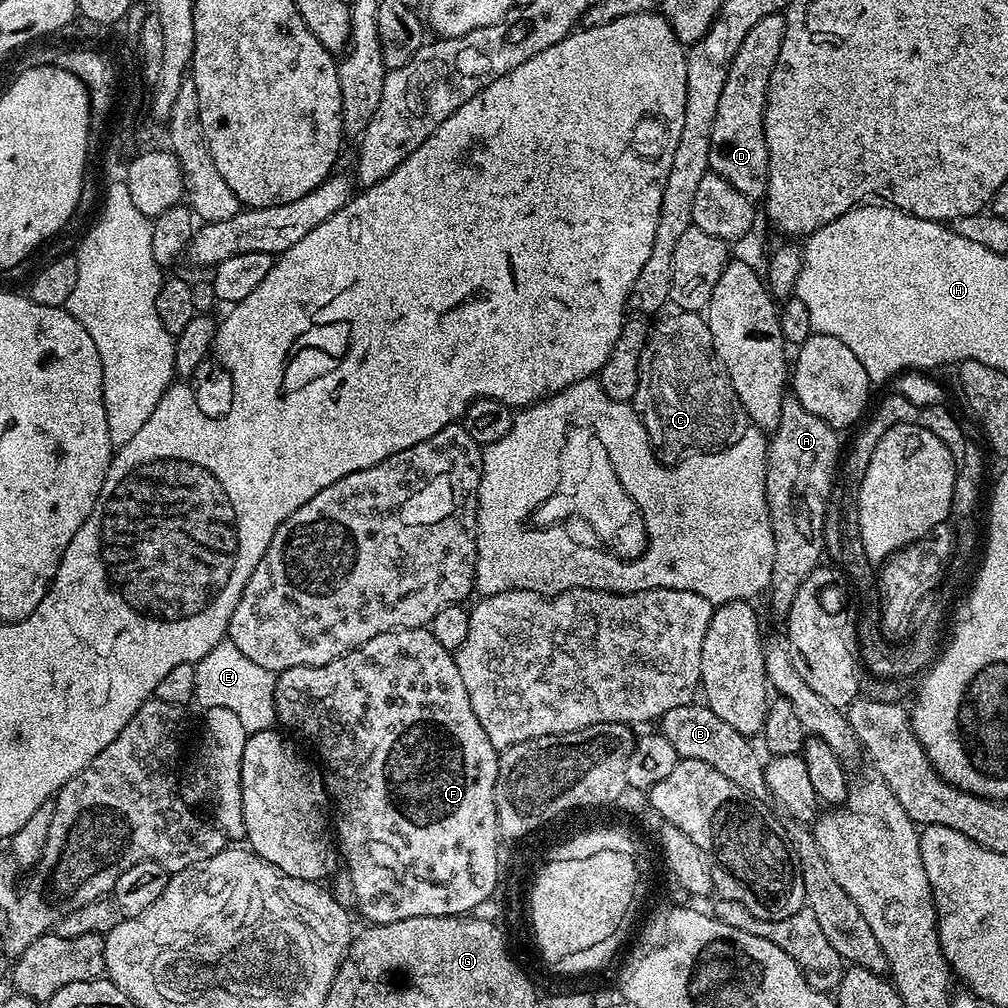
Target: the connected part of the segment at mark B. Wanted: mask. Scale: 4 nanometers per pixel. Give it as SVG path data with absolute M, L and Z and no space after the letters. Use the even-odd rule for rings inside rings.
M703 702L683 704L674 710L666 710L658 721L659 735L665 736L677 755L686 760L697 760L722 774L722 778L730 778L734 786L746 790L752 796L763 797L766 792L766 778L764 777L765 761L760 760L756 748L749 737L738 734L730 722L722 722L714 710L710 710Z

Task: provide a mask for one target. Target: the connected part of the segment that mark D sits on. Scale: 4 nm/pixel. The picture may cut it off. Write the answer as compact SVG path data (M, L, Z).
M778 12L762 18L762 22L758 22L750 34L746 34L742 46L738 46L738 54L734 54L728 67L726 86L722 86L722 98L718 98L718 114L714 114L714 130L710 134L709 169L753 202L759 201L759 196L761 199L768 191L764 107L770 74L774 74L774 62L778 62L783 37L784 17Z

